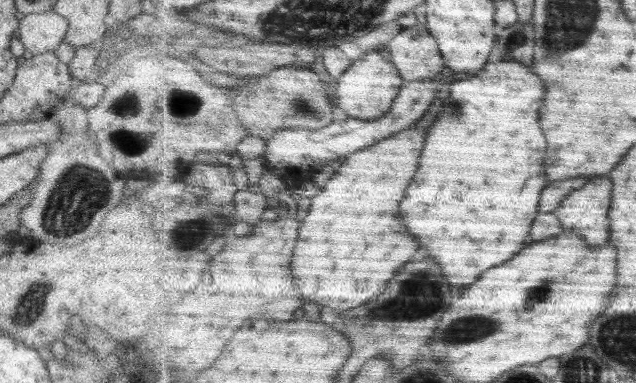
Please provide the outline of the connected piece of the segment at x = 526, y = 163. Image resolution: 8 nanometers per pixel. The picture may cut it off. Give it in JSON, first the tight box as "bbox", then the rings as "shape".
{"bbox":[401,61,547,287],"shape":[[[519,61],[489,62],[485,69],[476,75],[477,77],[468,79],[457,79],[451,86],[451,96],[445,99],[446,103],[437,114],[434,124],[427,129],[429,143],[425,144],[425,155],[421,157],[421,171],[417,173],[413,187],[409,187],[405,203],[401,203],[401,215],[405,219],[405,225],[409,227],[409,231],[413,231],[413,235],[417,235],[417,239],[421,239],[421,247],[431,253],[431,259],[435,259],[441,265],[441,269],[445,271],[445,275],[447,275],[445,279],[455,287],[477,283],[485,271],[489,271],[491,267],[497,267],[501,263],[507,263],[509,259],[513,259],[529,245],[527,240],[529,240],[529,234],[533,230],[533,223],[539,215],[541,193],[547,187],[547,177],[545,177],[545,173],[547,173],[547,167],[545,167],[547,137],[545,137],[543,127],[539,123],[539,111],[543,107],[547,87],[539,79],[539,75],[533,73],[533,69],[525,67]]]}

